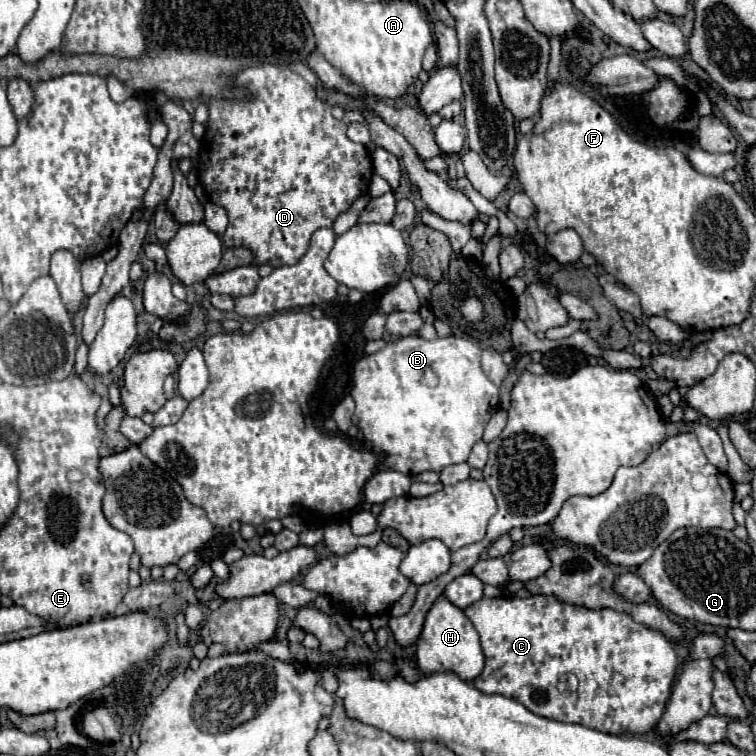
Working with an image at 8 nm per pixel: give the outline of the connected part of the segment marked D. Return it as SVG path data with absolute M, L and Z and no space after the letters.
M263 64L263 66L255 66L255 68L245 68L241 70L237 76L235 76L237 84L241 86L247 86L251 92L253 92L253 100L249 102L239 102L239 100L209 100L209 122L207 122L207 130L203 140L201 140L201 150L199 150L199 166L201 166L201 184L207 192L207 196L211 198L213 204L217 206L223 206L229 214L229 226L223 234L223 244L227 248L235 248L235 246L241 246L241 248L247 248L251 250L253 254L253 266L261 266L261 264L269 264L273 268L277 266L285 266L285 264L295 264L299 262L299 258L307 252L309 248L309 240L313 236L315 230L327 226L331 228L335 218L343 212L347 212L351 208L351 204L363 194L363 188L365 188L365 194L367 194L367 188L371 184L371 176L373 176L373 164L371 164L371 156L367 154L365 146L359 146L355 142L351 142L347 136L345 136L345 130L347 130L347 124L343 120L337 120L333 118L331 114L331 106L317 100L315 96L315 90L309 82L305 82L299 74L295 74L291 68L287 66L271 66L271 64Z

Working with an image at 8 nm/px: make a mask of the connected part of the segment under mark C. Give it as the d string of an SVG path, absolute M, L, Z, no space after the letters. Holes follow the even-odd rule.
M543 594L529 598L483 596L463 612L473 622L481 638L485 668L475 678L473 686L485 694L503 694L521 702L539 716L559 722L579 722L607 734L645 734L655 728L667 706L677 674L677 654L673 644L659 630L651 630L635 622L625 612L615 612L611 608L591 610L585 606L559 602L555 596ZM561 674L575 674L579 678L579 688L567 696L561 694L557 690L557 680Z

